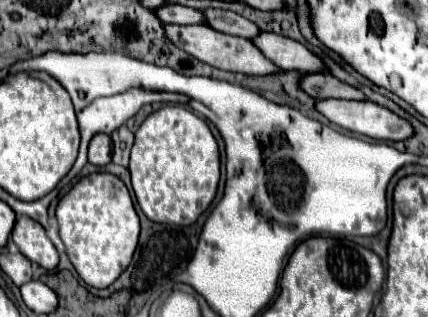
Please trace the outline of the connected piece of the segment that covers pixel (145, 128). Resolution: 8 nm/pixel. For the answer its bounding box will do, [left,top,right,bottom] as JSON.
[130,105,220,225]

